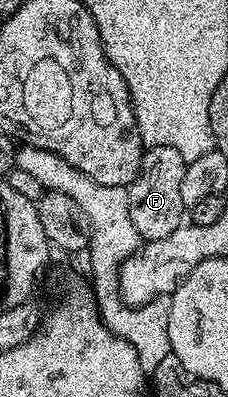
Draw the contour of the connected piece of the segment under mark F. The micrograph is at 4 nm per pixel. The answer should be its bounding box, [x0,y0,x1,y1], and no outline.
[124,146,187,241]

